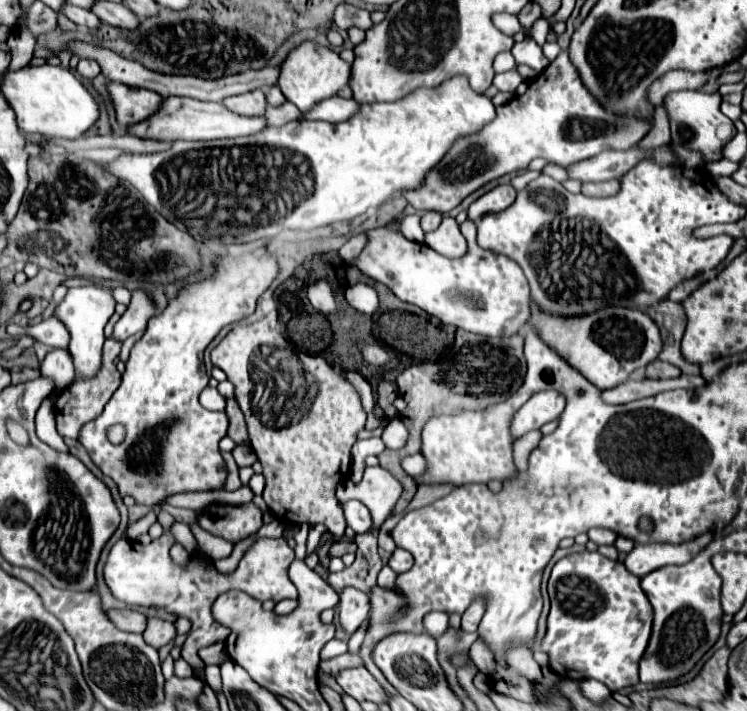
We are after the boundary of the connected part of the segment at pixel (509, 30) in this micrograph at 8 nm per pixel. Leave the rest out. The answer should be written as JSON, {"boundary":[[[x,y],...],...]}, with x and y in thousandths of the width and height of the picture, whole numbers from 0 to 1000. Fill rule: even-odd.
{"boundary":[[[676,17],[663,20],[663,23],[660,23],[660,34],[663,34],[673,48],[679,48],[679,51],[689,51],[692,45],[700,42],[700,39],[695,37],[695,28],[692,28],[689,20],[676,20]]]}

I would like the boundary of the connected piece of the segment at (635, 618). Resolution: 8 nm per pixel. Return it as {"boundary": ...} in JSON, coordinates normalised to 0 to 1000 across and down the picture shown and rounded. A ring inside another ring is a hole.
{"boundary":[[[802,776],[762,779],[740,796],[735,813],[735,841],[738,861],[732,869],[732,892],[727,897],[724,914],[735,920],[738,940],[748,951],[767,956],[797,954],[813,962],[818,973],[855,962],[855,928],[871,895],[874,855],[855,824],[855,813],[847,810],[837,793],[807,785]]]}

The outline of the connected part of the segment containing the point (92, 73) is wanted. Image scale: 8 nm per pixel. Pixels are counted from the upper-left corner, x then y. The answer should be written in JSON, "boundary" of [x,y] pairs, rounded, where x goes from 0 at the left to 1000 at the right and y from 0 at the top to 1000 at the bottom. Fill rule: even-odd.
{"boundary":[[[106,84],[106,93],[103,93],[103,104],[108,104],[111,110],[127,110],[133,104],[133,90],[127,84]]]}

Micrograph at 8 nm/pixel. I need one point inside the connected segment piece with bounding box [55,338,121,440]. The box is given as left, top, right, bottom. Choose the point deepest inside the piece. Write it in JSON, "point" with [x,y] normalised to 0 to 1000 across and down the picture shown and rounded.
{"point":[112,564]}

